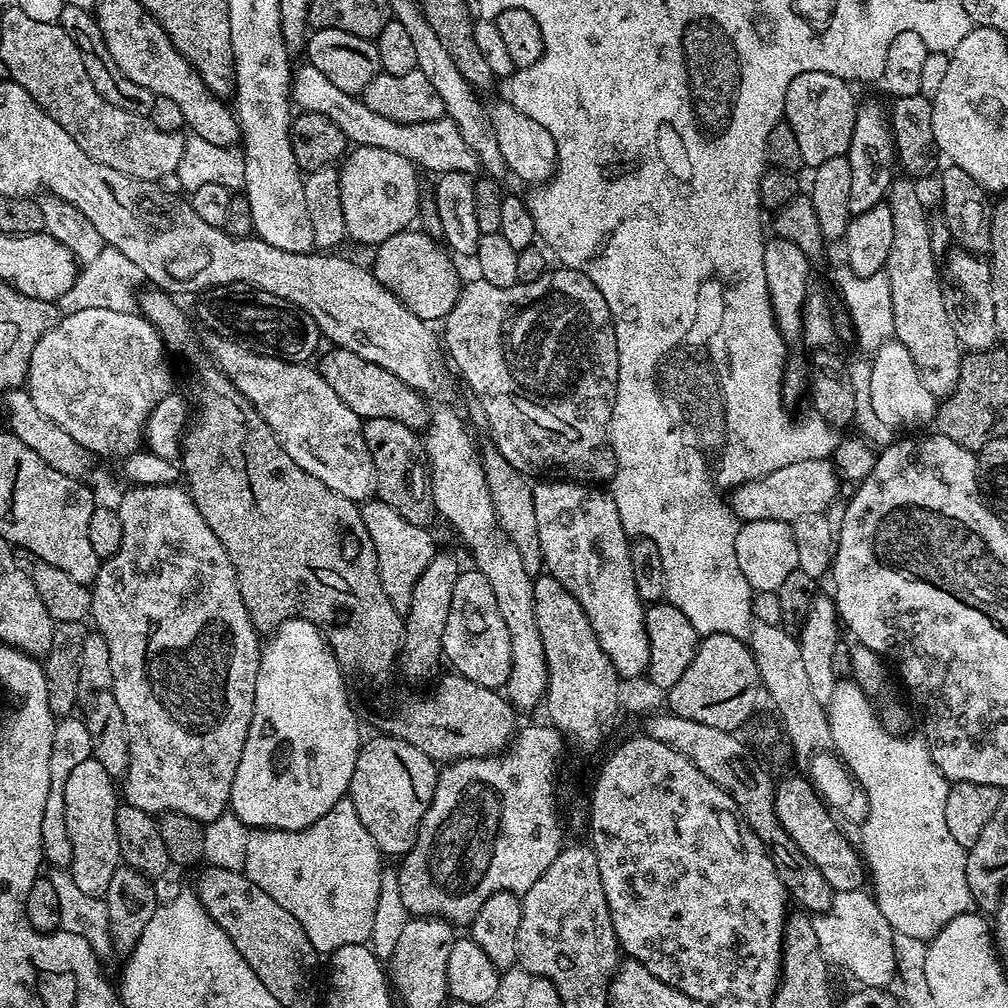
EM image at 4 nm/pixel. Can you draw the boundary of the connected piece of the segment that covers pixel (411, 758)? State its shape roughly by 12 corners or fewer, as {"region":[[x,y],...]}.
{"region":[[379,735],[361,743],[347,799],[385,857],[403,858],[438,764]]}

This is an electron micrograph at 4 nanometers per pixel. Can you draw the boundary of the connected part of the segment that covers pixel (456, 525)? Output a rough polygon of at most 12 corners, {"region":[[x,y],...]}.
{"region":[[452,408],[423,433],[439,519],[464,539],[510,634],[506,695],[548,690],[533,577],[496,521],[481,453]]}

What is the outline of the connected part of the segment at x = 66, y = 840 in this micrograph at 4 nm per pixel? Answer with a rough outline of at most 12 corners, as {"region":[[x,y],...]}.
{"region":[[63,717],[54,730],[50,794],[42,809],[44,859],[72,867],[66,778],[93,759],[85,721]]}

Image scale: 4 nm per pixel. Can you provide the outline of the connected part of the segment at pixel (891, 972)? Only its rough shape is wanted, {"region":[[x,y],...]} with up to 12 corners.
{"region":[[865,889],[833,893],[812,925],[823,957],[887,989],[895,932]]}

